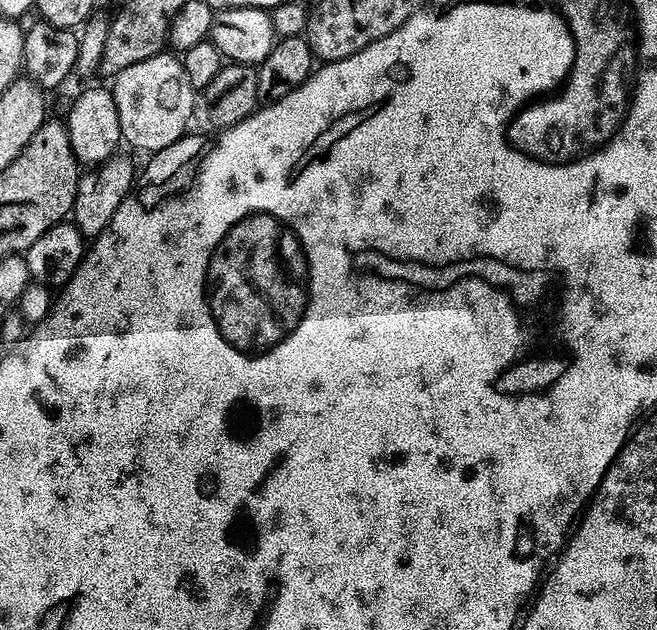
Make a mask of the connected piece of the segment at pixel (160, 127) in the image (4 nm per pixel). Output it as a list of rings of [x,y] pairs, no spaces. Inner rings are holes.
[[[161,54],[126,70],[113,87],[120,107],[123,141],[132,147],[155,154],[170,149],[185,139],[196,112],[198,90],[193,86],[183,61]]]

